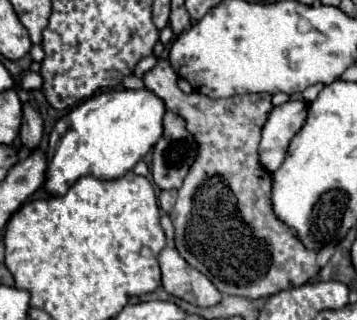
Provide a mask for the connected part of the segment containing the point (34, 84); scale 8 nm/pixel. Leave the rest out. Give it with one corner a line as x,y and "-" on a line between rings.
26,71
22,75
22,89
42,89
42,77
40,77
40,73

